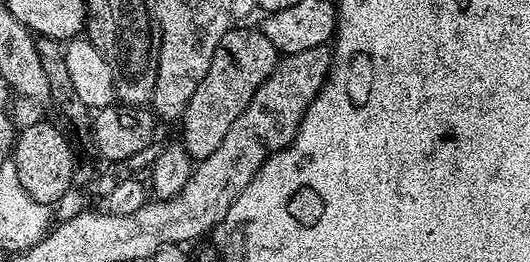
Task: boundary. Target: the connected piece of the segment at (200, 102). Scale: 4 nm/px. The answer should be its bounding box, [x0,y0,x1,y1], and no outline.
[179,26,279,162]

